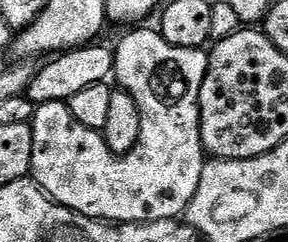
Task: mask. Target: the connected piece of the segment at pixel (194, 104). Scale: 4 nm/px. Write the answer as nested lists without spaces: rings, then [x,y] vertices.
[[[136,27],[133,33],[128,33],[122,38],[118,45],[114,47],[115,67],[113,76],[118,82],[119,88],[124,89],[128,94],[132,95],[136,104],[140,107],[142,115],[142,135],[138,135],[138,143],[130,152],[126,154],[112,153],[110,147],[106,147],[103,132],[91,129],[90,127],[82,127],[82,123],[78,123],[78,119],[74,119],[74,115],[68,110],[67,104],[63,101],[55,101],[54,103],[42,103],[36,106],[36,116],[32,118],[30,124],[32,126],[32,138],[34,139],[34,151],[32,152],[32,171],[31,176],[37,185],[48,194],[52,200],[57,201],[59,205],[65,205],[68,209],[74,210],[87,217],[91,217],[93,221],[106,221],[109,223],[143,223],[145,221],[171,221],[179,218],[181,215],[187,214],[190,199],[194,199],[194,195],[198,191],[198,183],[202,179],[202,171],[206,164],[206,154],[204,152],[204,144],[202,143],[202,135],[200,134],[200,92],[202,91],[202,79],[206,75],[206,67],[208,66],[208,54],[204,49],[187,49],[186,47],[174,47],[170,43],[166,43],[166,39],[155,28],[140,29],[144,27]]]

